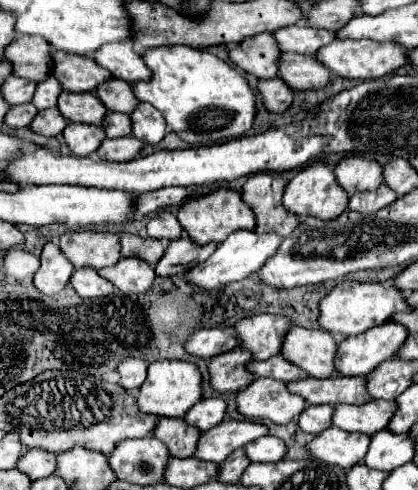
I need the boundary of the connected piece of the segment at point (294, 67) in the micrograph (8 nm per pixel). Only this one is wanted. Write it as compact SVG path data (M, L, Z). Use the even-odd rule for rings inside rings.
M282 53L278 57L278 75L294 91L320 89L328 83L330 71L310 55Z

